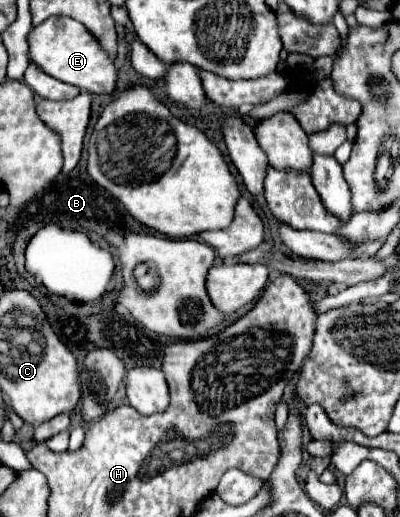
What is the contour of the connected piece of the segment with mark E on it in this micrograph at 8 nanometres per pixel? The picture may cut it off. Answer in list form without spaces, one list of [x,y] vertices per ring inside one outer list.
[[[49,17],[29,35],[29,61],[37,63],[51,77],[85,89],[89,93],[113,93],[117,87],[117,67],[113,57],[101,49],[97,37],[79,21],[71,17]]]

